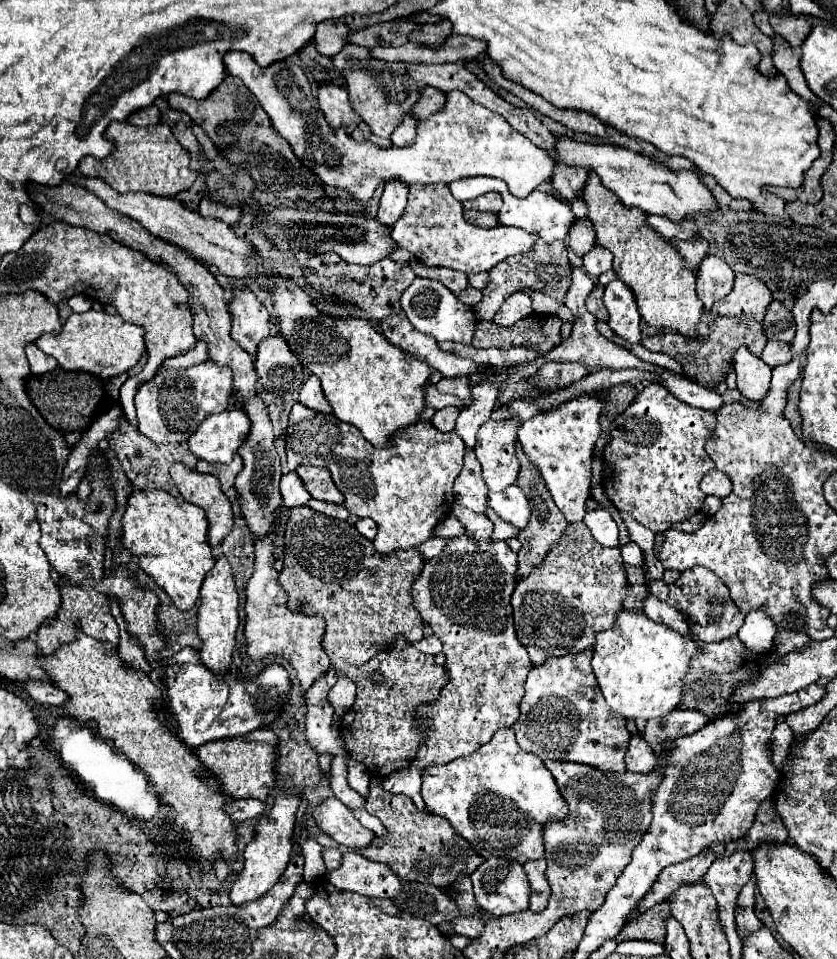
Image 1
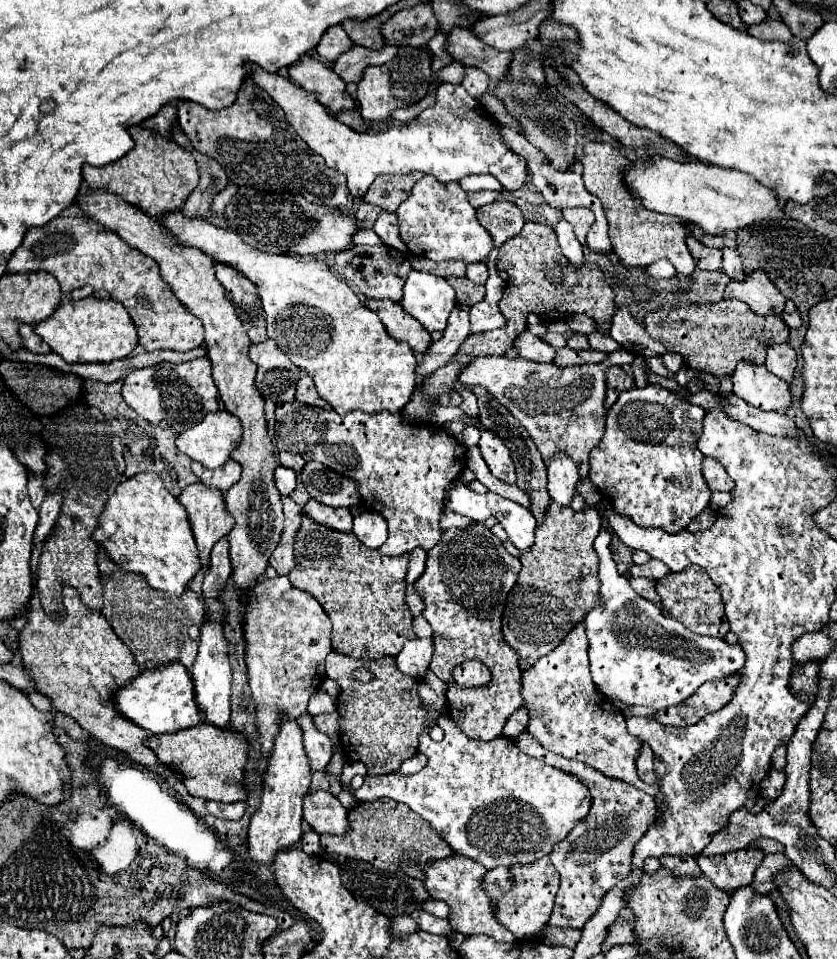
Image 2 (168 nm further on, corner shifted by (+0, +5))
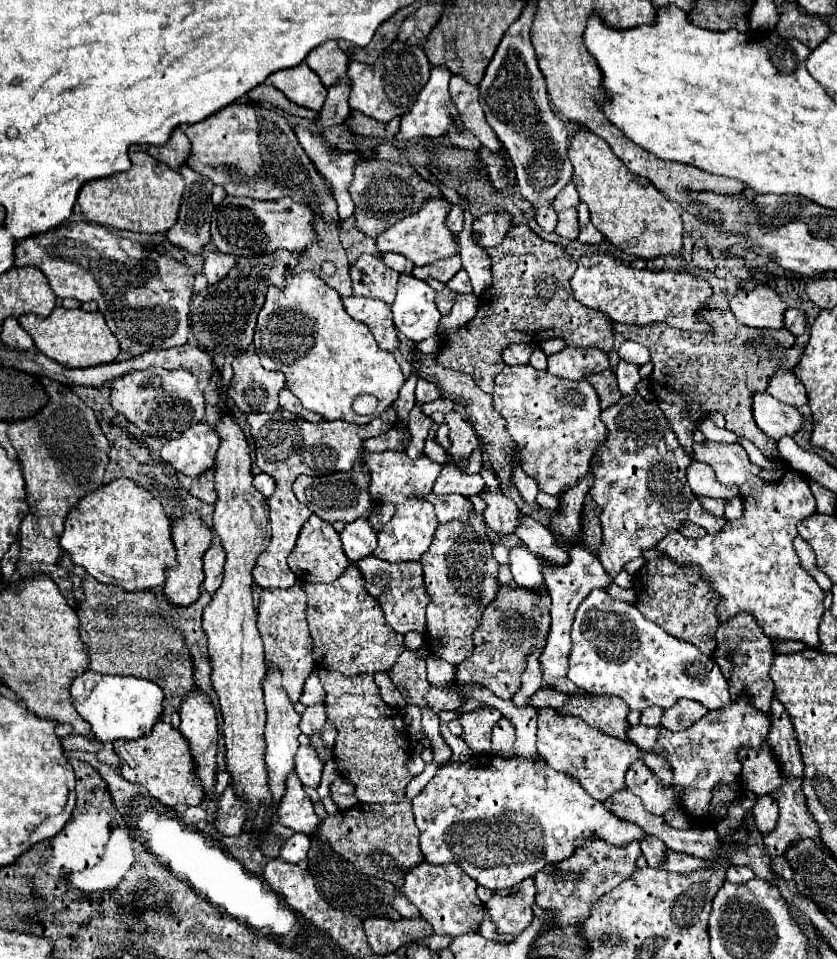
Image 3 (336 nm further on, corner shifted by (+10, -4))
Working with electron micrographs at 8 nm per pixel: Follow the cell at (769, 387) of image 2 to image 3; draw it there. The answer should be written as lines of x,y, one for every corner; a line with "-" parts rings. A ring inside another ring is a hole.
767,392
753,394
753,418
757,426
773,440
781,438
783,434
793,436
803,424
803,418
795,406
781,404

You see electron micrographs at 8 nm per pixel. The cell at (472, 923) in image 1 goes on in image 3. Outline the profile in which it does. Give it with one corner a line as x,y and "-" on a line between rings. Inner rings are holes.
399,894
397,898
393,898
393,908
403,916
403,918
415,918
417,916
417,908
411,906
411,902
407,902
407,898
403,894

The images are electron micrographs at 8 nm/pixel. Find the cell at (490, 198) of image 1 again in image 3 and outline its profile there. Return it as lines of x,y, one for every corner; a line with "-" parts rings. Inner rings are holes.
453,204
449,216
447,216
447,226
453,234
459,234
461,228
463,228
463,220
465,220
465,212
463,212
463,206
461,204

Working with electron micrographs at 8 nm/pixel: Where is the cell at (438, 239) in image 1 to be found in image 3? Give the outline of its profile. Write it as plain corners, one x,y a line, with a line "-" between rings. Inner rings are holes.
445,196
425,198
419,212
409,214
401,222
393,224
387,232
377,236
377,250
379,252
389,252
389,250
397,252
397,254
405,256
407,260
411,260
415,266
427,266
435,260
445,260
445,258
455,256
459,252
457,236
445,224
445,218
447,218
451,206
453,204

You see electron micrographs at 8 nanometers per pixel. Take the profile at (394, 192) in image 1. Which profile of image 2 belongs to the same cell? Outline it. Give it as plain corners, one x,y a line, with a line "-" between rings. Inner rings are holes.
381,211
381,215
379,215
373,231
381,237
383,245
387,245
387,247
403,253
405,257
411,255
409,249
407,249
407,245
405,245
405,243
401,241
401,237
399,237
399,223
397,223
397,215
395,215
395,213

